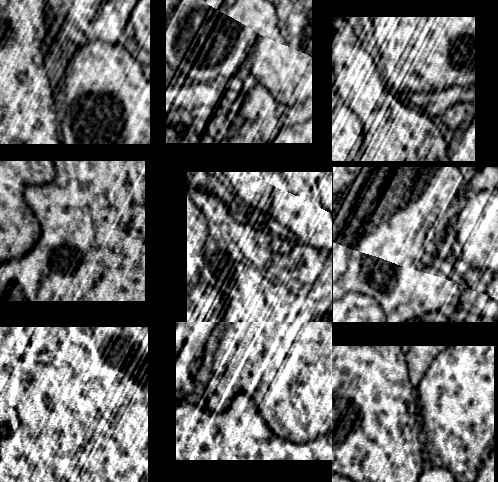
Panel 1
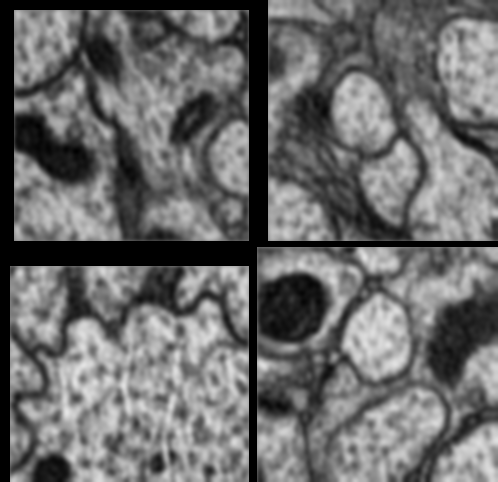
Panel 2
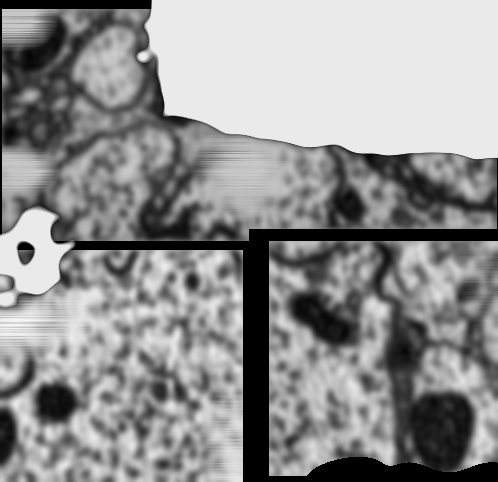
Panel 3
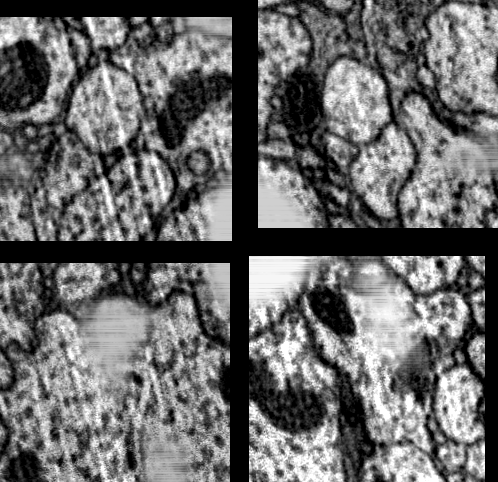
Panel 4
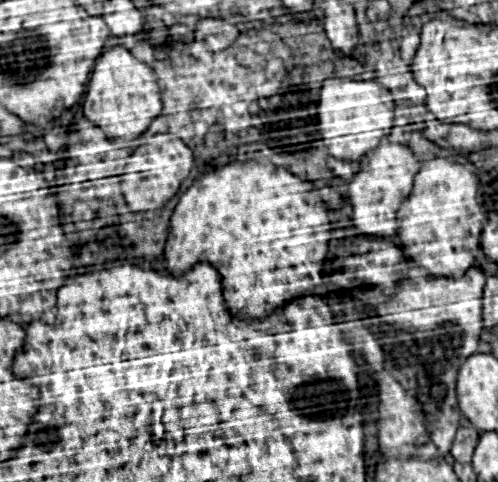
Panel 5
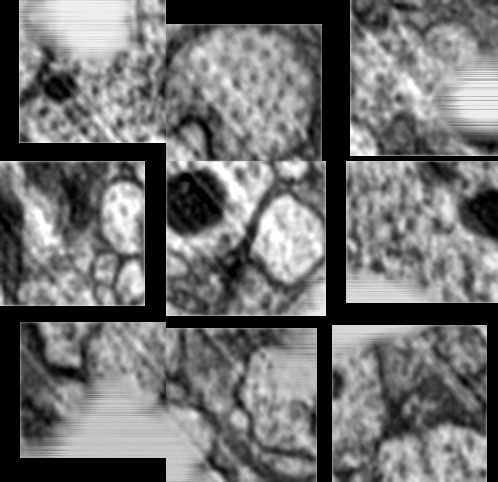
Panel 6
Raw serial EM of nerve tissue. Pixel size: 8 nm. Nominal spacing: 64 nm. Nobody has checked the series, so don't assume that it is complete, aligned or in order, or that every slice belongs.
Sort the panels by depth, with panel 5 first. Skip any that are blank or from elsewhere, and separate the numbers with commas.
5, 6, 4, 2, 1, 3

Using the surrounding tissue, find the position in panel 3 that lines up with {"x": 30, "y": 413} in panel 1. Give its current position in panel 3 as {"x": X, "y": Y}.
{"x": 187, "y": 376}

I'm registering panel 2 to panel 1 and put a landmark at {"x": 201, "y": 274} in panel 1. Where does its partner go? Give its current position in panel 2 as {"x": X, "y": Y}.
{"x": 76, "y": 55}

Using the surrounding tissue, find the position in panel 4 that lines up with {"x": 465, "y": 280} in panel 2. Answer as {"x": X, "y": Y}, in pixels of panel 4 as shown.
{"x": 192, "y": 50}

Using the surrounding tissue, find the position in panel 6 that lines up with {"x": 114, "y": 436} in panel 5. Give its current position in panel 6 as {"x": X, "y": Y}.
{"x": 127, "y": 86}

